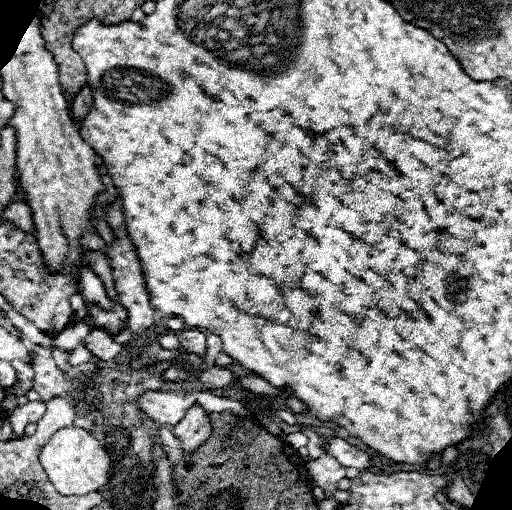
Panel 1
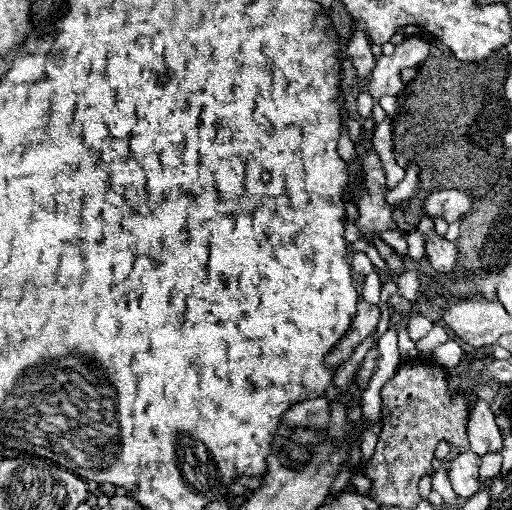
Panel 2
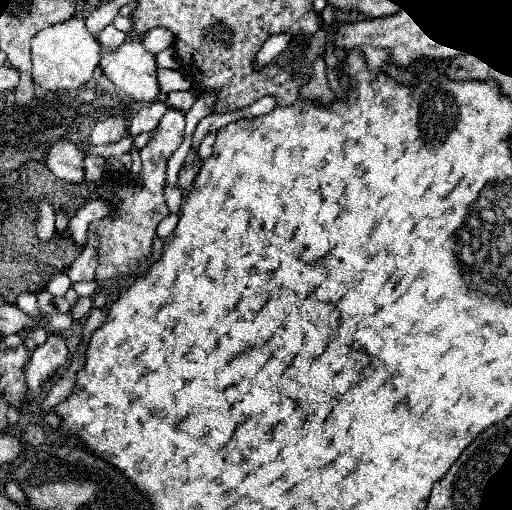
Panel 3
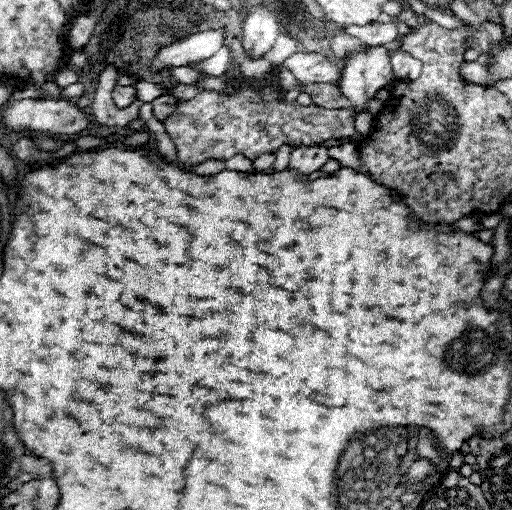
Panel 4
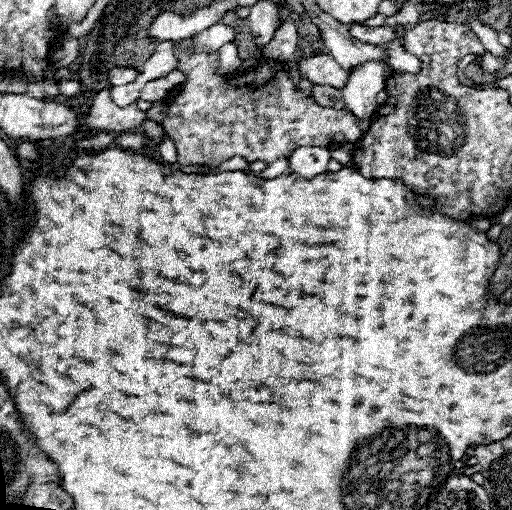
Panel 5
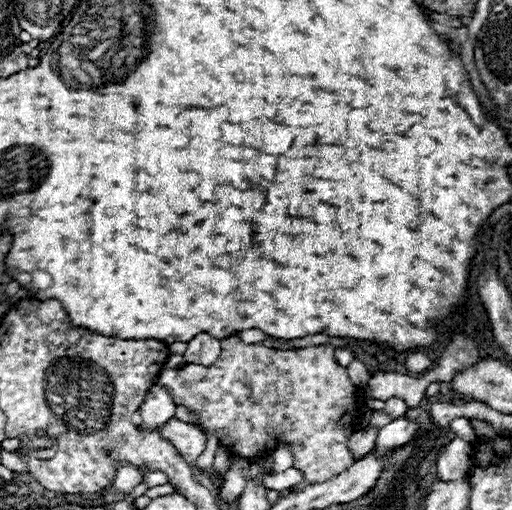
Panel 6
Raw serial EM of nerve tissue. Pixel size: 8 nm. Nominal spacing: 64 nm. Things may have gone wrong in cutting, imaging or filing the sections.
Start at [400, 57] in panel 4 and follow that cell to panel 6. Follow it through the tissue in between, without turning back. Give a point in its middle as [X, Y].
[124, 478]

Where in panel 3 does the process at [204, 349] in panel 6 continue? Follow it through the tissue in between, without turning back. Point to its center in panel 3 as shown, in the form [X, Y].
[186, 175]

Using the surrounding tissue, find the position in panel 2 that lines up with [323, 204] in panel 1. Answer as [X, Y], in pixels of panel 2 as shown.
[176, 230]

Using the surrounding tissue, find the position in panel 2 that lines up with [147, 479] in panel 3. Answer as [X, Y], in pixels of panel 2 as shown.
[201, 12]

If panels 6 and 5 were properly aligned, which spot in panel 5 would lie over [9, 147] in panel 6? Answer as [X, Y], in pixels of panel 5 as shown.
[500, 370]

